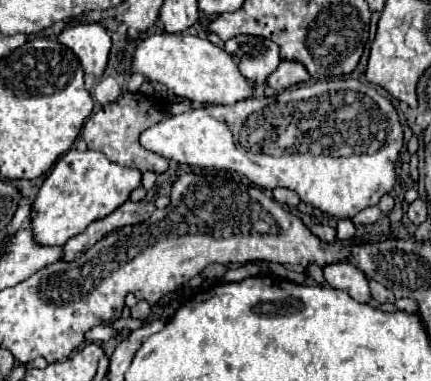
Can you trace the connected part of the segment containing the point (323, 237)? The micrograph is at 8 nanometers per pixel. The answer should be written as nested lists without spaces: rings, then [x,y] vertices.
[[[318,223],[318,225],[310,225],[310,231],[312,231],[320,241],[328,241],[328,243],[330,243],[330,241],[336,239],[336,231],[334,231],[330,225],[326,225],[326,227],[320,225],[320,223]]]

